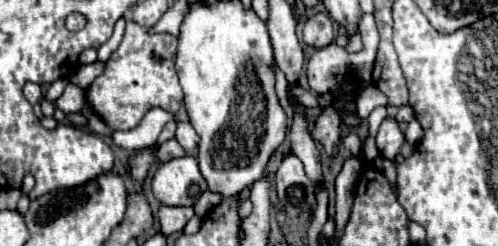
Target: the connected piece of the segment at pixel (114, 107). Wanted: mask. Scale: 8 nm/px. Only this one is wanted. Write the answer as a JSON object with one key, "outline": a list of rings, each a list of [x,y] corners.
{"outline":[[[127,21],[125,37],[119,49],[109,57],[105,73],[99,75],[85,93],[87,105],[111,129],[119,131],[135,129],[143,115],[153,107],[177,113],[183,103],[183,91],[175,73],[175,51],[177,39],[173,35],[151,35],[145,27]]]}

